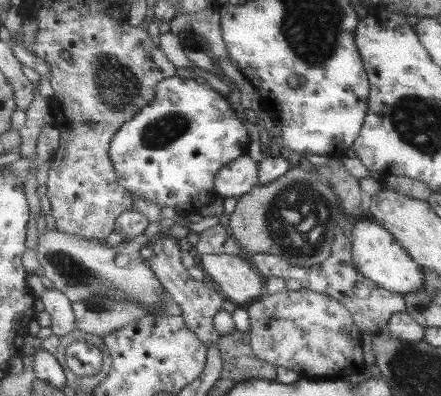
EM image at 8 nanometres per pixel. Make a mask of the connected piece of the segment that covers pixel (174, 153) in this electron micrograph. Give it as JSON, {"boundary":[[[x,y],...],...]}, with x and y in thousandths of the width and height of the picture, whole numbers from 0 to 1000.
{"boundary":[[[374,199],[356,220],[351,250],[299,303],[286,308],[265,331],[252,359],[249,399],[256,402],[265,432],[268,460],[311,503],[363,515],[367,525],[385,525],[424,535],[447,551],[449,530],[497,497],[490,485],[492,439],[522,409],[562,389],[567,369],[562,328],[540,298],[535,278],[512,253],[501,227],[481,227],[449,217],[431,232],[408,232],[399,202]]]}

